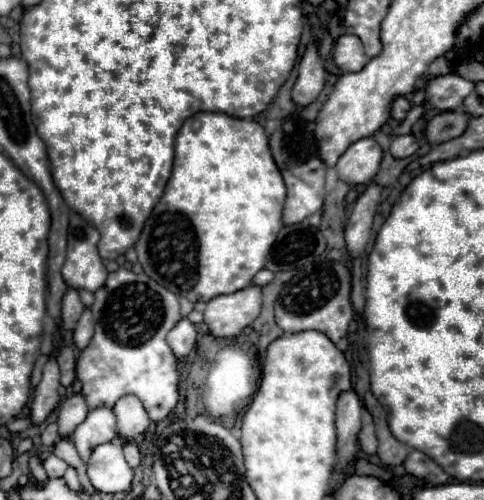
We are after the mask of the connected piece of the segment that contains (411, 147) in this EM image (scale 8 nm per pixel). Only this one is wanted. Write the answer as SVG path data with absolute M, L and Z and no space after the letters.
M402 135L402 137L396 137L392 139L390 143L390 155L394 159L404 159L404 157L410 157L418 151L418 143L412 135Z

